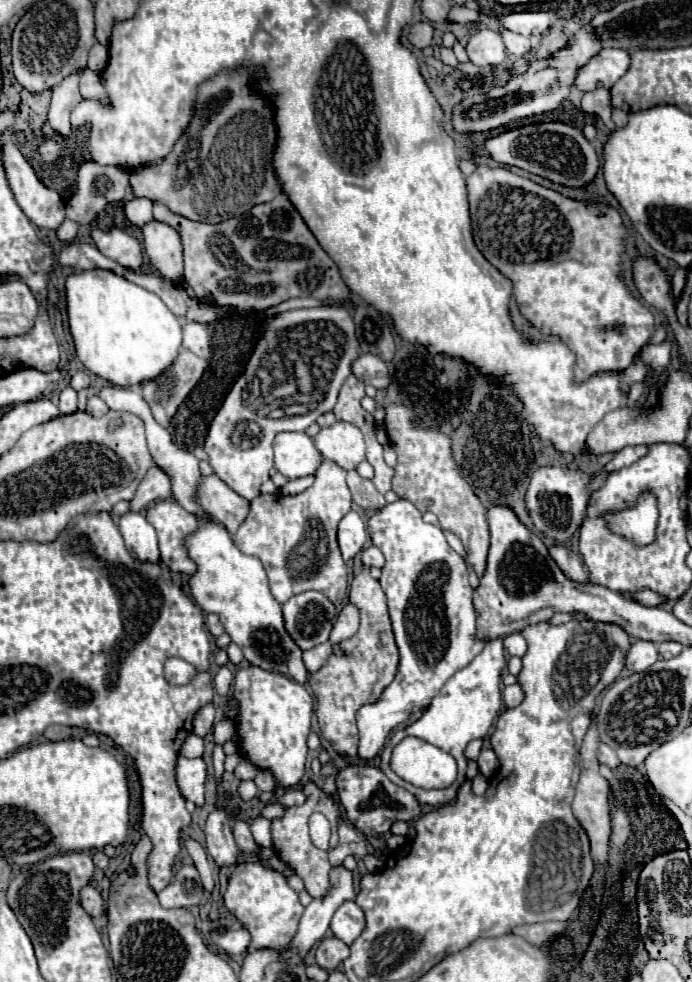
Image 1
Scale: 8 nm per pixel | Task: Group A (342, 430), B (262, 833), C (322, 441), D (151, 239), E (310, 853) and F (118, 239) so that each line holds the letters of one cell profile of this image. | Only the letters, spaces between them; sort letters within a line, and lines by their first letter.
A C
B
D
E
F

